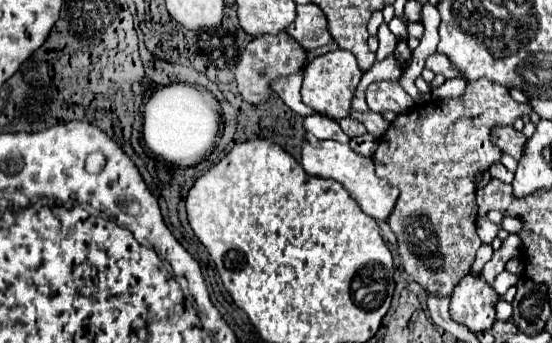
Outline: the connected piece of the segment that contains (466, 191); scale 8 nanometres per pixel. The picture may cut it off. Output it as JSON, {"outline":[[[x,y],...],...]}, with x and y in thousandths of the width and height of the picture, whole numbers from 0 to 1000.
{"outline":[[[866,227],[844,245],[833,286],[783,292],[775,303],[754,309],[746,327],[721,338],[696,397],[685,408],[685,437],[674,466],[681,478],[681,507],[703,525],[710,542],[725,548],[721,601],[707,630],[707,665],[721,694],[721,741],[736,799],[743,799],[768,845],[815,863],[822,834],[848,799],[859,764],[862,729],[870,723],[870,694],[862,682],[862,548],[859,507],[866,496],[884,496],[891,472],[902,472],[909,443],[888,414],[888,379],[899,362],[931,362],[935,344],[958,335],[964,315],[957,303],[938,303],[924,286],[920,257],[895,245],[880,227]]]}

